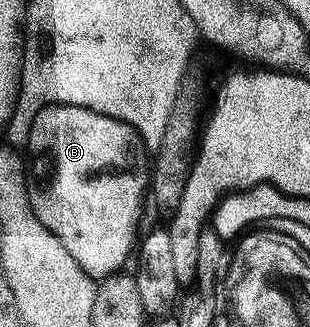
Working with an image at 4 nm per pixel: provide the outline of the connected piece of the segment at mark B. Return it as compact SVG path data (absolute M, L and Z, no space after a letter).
M49 105L35 115L27 149L37 156L31 161L29 202L39 223L67 247L71 259L79 263L86 277L102 279L116 274L134 252L139 237L137 224L141 221L141 204L144 201L146 204L147 186L151 181L150 166L145 166L145 142L137 130L119 119L83 107Z

